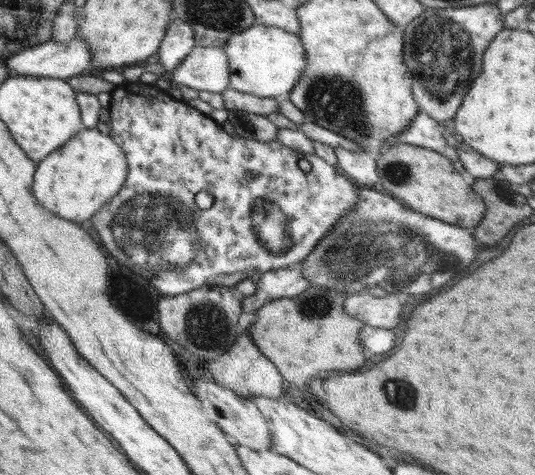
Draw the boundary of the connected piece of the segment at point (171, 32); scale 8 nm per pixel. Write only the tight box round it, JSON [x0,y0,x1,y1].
[157,16,196,77]

